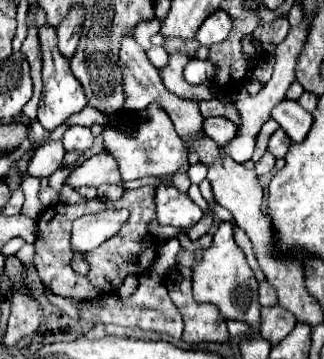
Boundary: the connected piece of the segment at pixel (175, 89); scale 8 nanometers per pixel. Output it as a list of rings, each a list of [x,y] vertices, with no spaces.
[[[172,55],[172,57],[170,57],[168,67],[160,71],[160,75],[164,77],[166,89],[172,91],[174,95],[182,97],[182,99],[202,101],[202,99],[216,97],[216,95],[218,95],[218,89],[216,89],[214,85],[208,85],[208,83],[190,85],[190,83],[186,83],[186,79],[182,77],[182,71],[184,71],[184,65],[186,65],[188,61],[190,61],[190,59],[188,59],[186,55]]]

